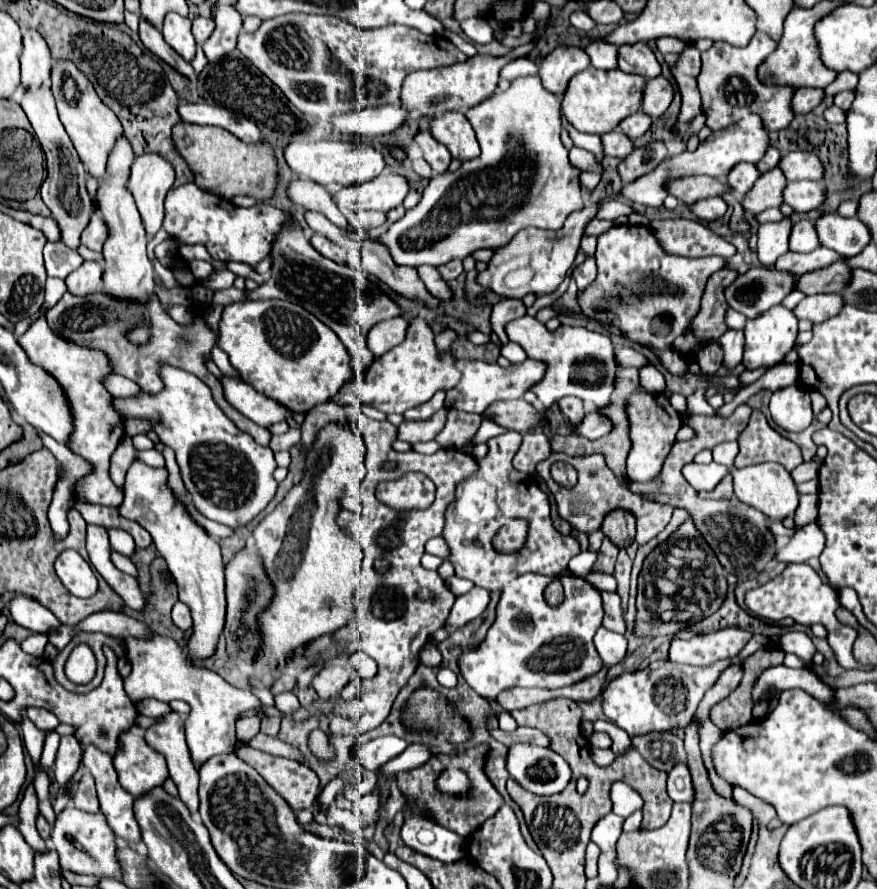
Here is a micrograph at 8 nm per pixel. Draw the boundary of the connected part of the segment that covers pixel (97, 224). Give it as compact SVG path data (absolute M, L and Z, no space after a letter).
M93 214L89 226L81 234L81 244L85 244L93 252L101 252L105 238L107 238L107 226L99 214Z

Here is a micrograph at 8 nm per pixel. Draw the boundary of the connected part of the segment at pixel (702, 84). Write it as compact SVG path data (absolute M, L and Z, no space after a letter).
M757 32L753 40L745 48L735 48L725 42L715 42L707 52L701 54L703 68L699 74L699 90L703 98L703 112L707 116L707 126L711 130L721 130L729 124L735 124L749 112L759 114L767 130L783 130L795 118L791 110L791 86L765 86L757 78L757 66L765 62L765 58L775 52L777 42L767 34Z

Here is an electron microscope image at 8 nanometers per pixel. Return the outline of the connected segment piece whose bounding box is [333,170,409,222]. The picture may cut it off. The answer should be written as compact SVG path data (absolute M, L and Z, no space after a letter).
M385 170L381 176L365 184L355 184L333 194L335 204L339 206L349 222L355 214L361 212L383 212L387 214L395 206L403 204L409 194L409 182L405 176Z

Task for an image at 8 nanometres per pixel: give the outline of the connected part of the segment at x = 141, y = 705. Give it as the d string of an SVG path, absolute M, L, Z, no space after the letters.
M153 698L141 700L141 702L137 702L135 706L137 706L137 712L139 712L139 714L145 714L145 716L153 718L160 718L165 716L165 712L167 712L167 714L171 712L169 704Z

